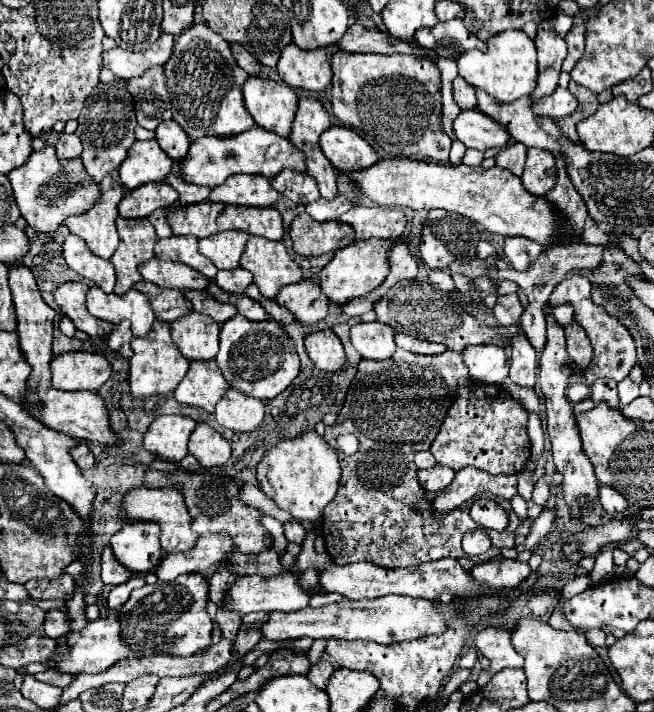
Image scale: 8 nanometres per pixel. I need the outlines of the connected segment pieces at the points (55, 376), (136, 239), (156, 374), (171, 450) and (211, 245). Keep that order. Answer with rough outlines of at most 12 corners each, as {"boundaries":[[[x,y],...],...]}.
{"boundaries":[[[101,354],[51,360],[57,390],[99,390],[111,376]],[[117,220],[121,242],[111,264],[115,294],[143,280],[139,264],[155,256],[149,220]],[[157,320],[133,338],[133,398],[169,396],[189,360],[173,348],[171,326]],[[159,416],[143,436],[155,458],[181,462],[197,422]],[[229,230],[199,240],[219,270],[239,268],[249,234]]]}

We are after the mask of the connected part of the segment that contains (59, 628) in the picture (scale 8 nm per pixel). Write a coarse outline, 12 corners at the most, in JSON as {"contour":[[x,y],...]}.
{"contour":[[61,610],[47,612],[43,632],[61,638],[69,630],[69,616]]}

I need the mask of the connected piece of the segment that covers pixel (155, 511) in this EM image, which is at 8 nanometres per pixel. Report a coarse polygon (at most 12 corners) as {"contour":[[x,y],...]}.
{"contour":[[135,488],[123,518],[161,524],[167,554],[191,550],[199,536],[181,490]]}

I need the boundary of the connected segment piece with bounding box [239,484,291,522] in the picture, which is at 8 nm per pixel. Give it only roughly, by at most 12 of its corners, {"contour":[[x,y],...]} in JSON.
{"contour":[[241,484],[239,500],[279,522],[291,520],[257,486]]}

